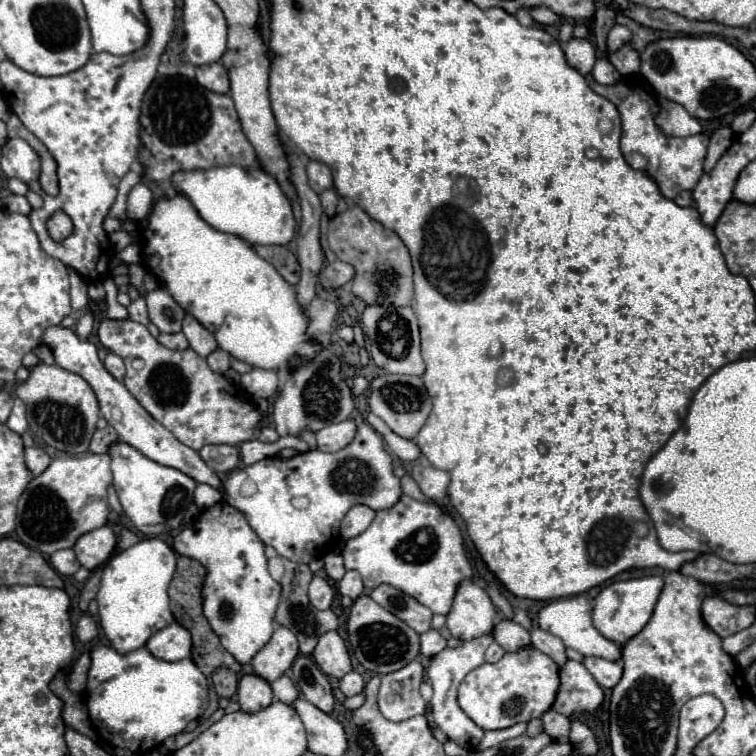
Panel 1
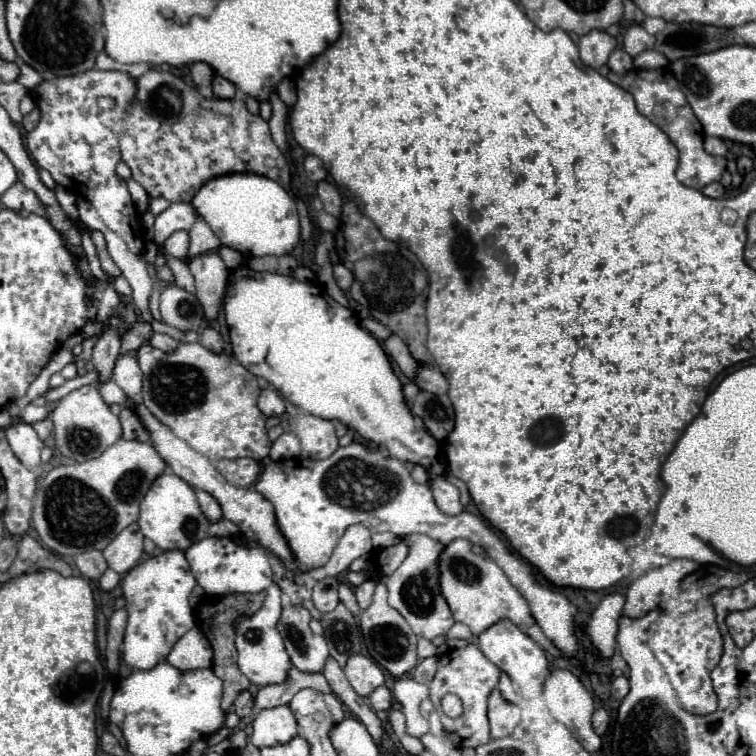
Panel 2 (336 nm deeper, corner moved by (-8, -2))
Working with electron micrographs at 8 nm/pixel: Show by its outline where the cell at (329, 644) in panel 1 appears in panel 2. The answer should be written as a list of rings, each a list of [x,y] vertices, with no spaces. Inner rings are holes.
[[[362,654],[350,656],[344,672],[346,672],[346,678],[352,684],[352,688],[364,698],[368,698],[378,686],[384,684],[382,668],[374,660],[370,660],[368,656],[362,656]]]

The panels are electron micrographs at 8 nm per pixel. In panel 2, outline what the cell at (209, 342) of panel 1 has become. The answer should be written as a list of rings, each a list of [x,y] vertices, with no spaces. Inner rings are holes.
[[[210,250],[206,254],[194,256],[188,262],[188,268],[196,280],[196,296],[202,300],[204,316],[214,320],[218,316],[218,308],[224,298],[224,288],[228,282],[228,268],[224,266],[220,254]]]

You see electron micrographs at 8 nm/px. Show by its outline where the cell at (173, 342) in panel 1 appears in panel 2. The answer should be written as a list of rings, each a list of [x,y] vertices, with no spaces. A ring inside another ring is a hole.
[[[154,334],[154,336],[150,338],[150,344],[156,346],[156,348],[162,348],[162,350],[166,350],[166,352],[170,352],[170,350],[176,346],[176,342],[174,342],[170,336],[166,336],[166,334]]]

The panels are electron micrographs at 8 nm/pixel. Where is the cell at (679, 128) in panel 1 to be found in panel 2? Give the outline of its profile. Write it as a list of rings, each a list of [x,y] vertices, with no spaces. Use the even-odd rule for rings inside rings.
[[[708,136],[708,138],[704,140],[704,148],[706,148],[706,152],[710,152],[712,156],[726,156],[726,152],[728,152],[726,144],[724,144],[720,138],[712,138],[712,136]]]

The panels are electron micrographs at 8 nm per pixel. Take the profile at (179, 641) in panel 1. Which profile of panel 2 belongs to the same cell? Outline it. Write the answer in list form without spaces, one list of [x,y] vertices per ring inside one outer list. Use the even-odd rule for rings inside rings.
[[[200,628],[188,630],[166,658],[178,670],[208,668],[212,664],[212,648]]]

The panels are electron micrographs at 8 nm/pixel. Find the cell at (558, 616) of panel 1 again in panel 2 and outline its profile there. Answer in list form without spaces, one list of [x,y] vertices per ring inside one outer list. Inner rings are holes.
[[[608,594],[598,608],[594,610],[586,632],[594,644],[594,648],[598,648],[598,652],[604,658],[610,658],[616,650],[616,632],[618,632],[618,620],[622,614],[626,598],[622,594]]]

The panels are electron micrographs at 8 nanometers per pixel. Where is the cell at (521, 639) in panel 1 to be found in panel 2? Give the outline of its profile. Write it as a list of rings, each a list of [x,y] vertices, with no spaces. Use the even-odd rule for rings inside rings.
[[[552,670],[550,676],[548,676],[548,680],[544,682],[542,698],[544,698],[546,708],[552,714],[552,718],[556,718],[558,722],[562,722],[590,754],[596,754],[596,752],[602,750],[602,740],[594,732],[594,728],[592,728],[594,700],[588,694],[588,690],[582,686],[582,682],[570,670]]]

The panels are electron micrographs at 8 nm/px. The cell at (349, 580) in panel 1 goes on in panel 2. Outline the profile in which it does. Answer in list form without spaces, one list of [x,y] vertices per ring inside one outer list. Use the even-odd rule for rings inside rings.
[[[366,580],[364,584],[356,586],[354,592],[356,592],[356,598],[358,598],[358,604],[360,608],[368,608],[370,602],[372,602],[372,594],[374,594],[374,588],[376,588],[376,580]]]

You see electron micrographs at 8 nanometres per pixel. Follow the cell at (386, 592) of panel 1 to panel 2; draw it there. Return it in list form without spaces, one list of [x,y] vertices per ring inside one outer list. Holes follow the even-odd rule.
[[[410,534],[404,538],[404,542],[408,544],[410,552],[408,552],[406,560],[400,564],[400,568],[386,578],[388,604],[392,608],[396,608],[406,618],[406,622],[410,624],[410,628],[414,630],[416,636],[426,638],[426,640],[434,640],[436,636],[444,636],[454,624],[448,602],[444,600],[444,596],[440,592],[438,560],[440,560],[440,554],[444,552],[446,546],[438,540],[428,538],[426,534]]]

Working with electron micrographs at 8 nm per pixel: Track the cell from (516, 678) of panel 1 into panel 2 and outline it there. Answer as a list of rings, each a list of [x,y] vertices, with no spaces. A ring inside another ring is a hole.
[[[494,690],[488,698],[488,718],[490,718],[490,736],[504,738],[510,736],[516,724],[520,722],[520,708],[504,702],[500,692]]]

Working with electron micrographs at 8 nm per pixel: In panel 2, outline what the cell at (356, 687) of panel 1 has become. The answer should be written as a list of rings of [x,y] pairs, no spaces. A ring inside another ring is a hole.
[[[386,686],[376,688],[376,690],[372,692],[372,696],[370,696],[370,704],[372,704],[374,710],[384,710],[384,712],[388,712],[388,710],[392,708],[392,694],[390,694],[390,690],[388,690]]]

